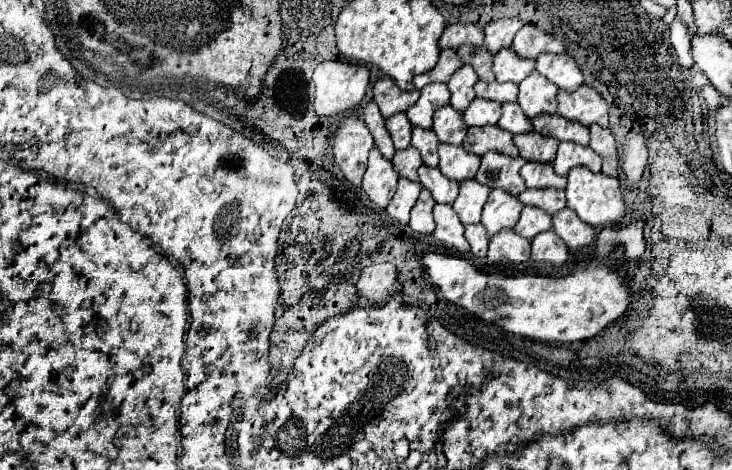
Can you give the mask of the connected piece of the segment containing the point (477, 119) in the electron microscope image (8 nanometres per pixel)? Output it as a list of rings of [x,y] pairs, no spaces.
[[[475,99],[469,109],[463,113],[463,121],[467,127],[485,127],[485,125],[497,125],[501,117],[501,105],[489,103],[485,99]]]

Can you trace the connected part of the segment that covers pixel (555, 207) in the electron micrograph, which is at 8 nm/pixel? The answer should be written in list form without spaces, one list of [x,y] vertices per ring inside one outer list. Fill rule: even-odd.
[[[525,189],[521,195],[517,195],[517,199],[523,205],[539,207],[539,209],[543,209],[549,215],[555,215],[561,209],[565,209],[565,193],[563,191],[553,191],[553,189]]]

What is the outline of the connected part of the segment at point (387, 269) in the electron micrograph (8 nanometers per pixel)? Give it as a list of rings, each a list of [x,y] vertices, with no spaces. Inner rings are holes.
[[[381,263],[381,265],[363,269],[363,273],[357,281],[359,297],[363,297],[371,303],[385,301],[387,297],[395,295],[399,289],[401,289],[401,285],[397,283],[395,265],[391,265],[391,263]]]

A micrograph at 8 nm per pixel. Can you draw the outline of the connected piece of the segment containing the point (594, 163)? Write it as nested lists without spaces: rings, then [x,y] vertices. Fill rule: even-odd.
[[[559,143],[557,159],[553,161],[555,173],[565,177],[577,165],[583,165],[583,167],[591,169],[593,173],[599,173],[601,171],[601,157],[591,147],[581,147],[575,143]]]

